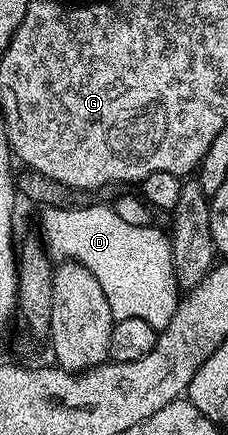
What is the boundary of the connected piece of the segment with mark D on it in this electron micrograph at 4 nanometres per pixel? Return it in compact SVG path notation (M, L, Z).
M110 205L86 206L83 210L44 209L42 241L56 259L79 262L101 284L109 300L111 317L121 320L145 320L156 332L164 330L179 307L181 291L175 280L171 239L155 224L125 224Z

